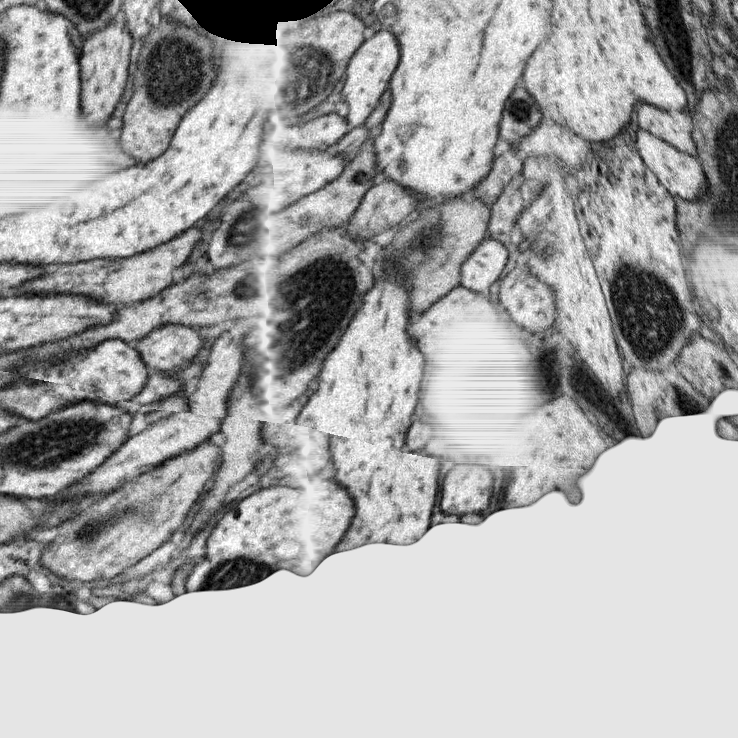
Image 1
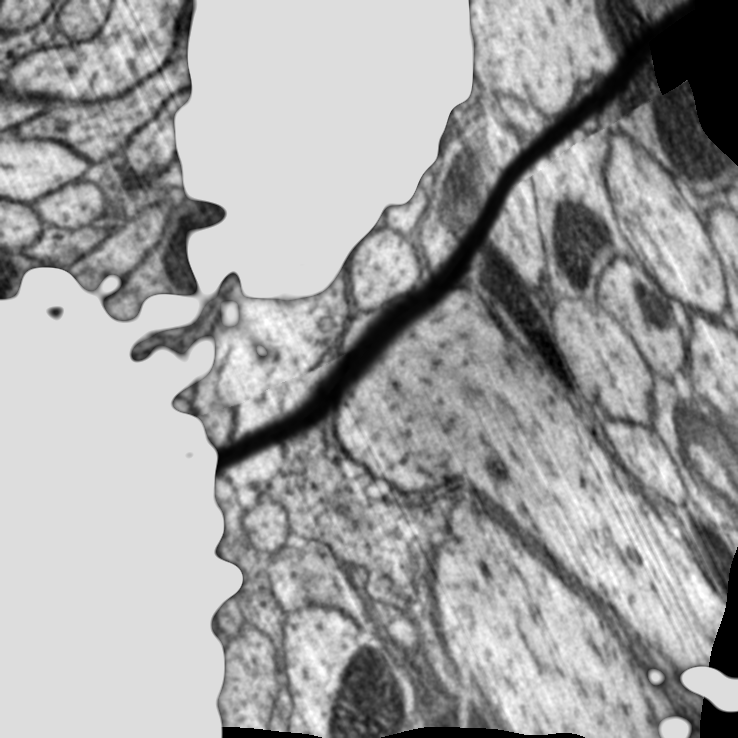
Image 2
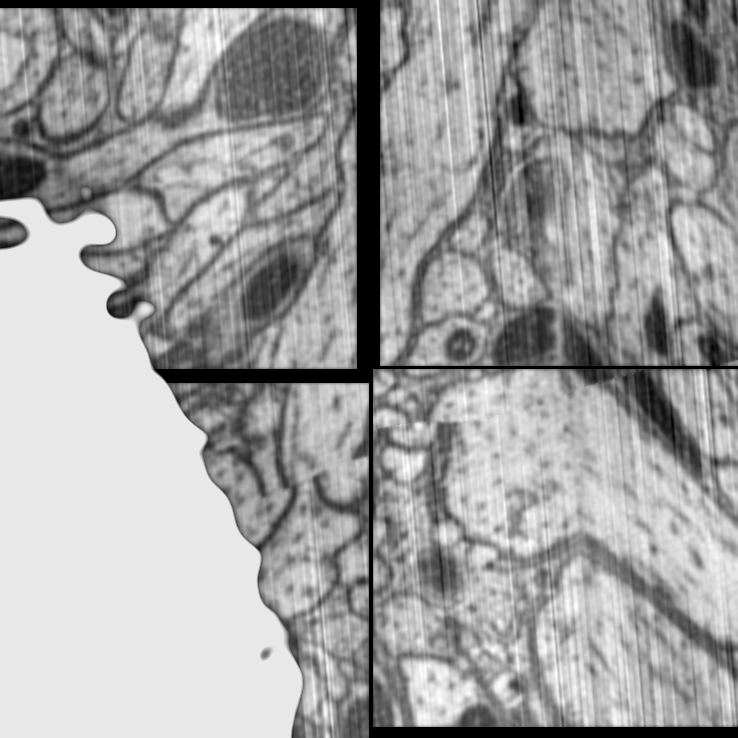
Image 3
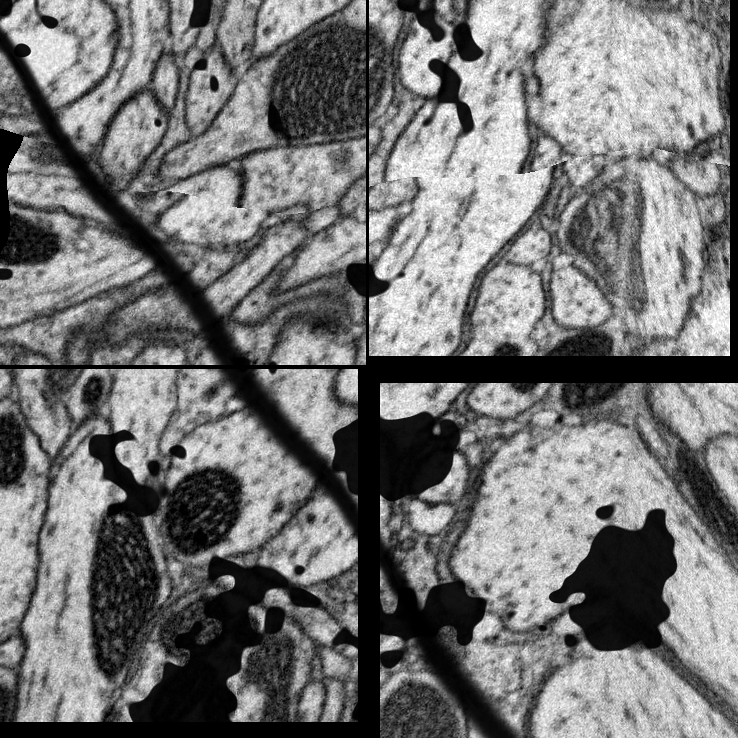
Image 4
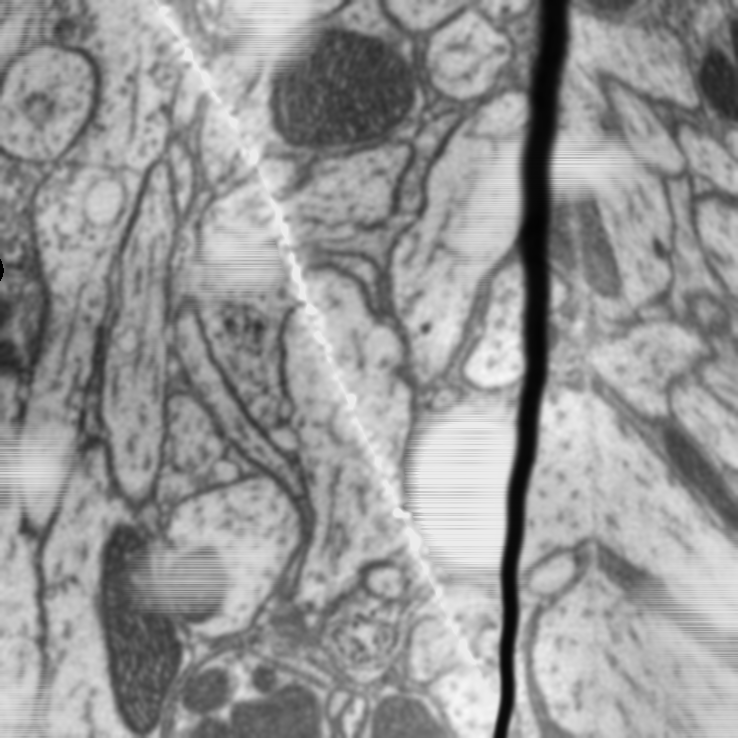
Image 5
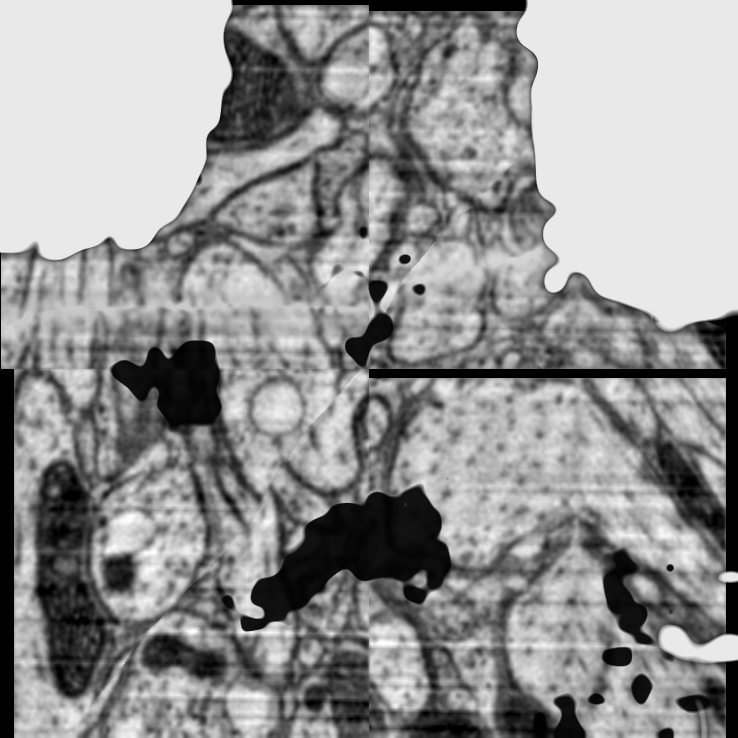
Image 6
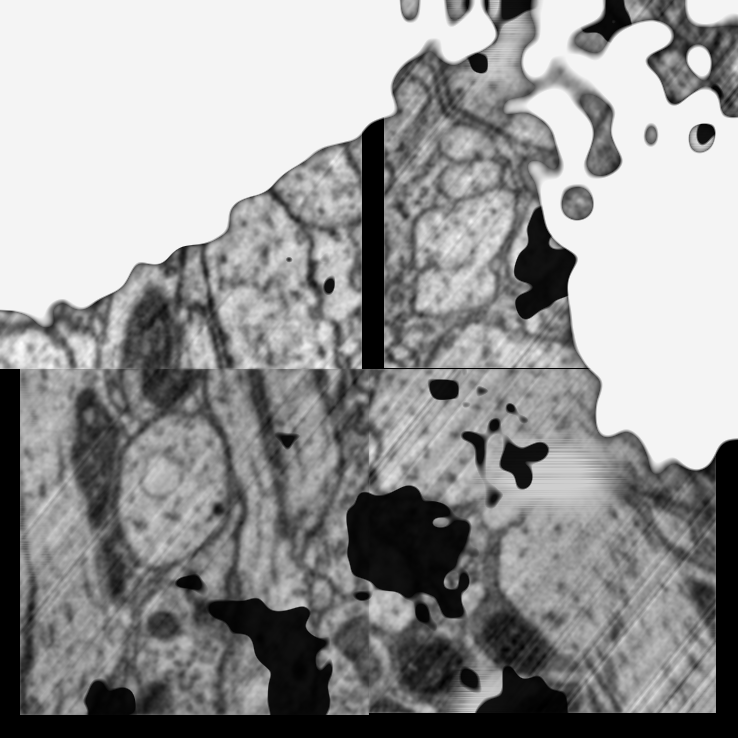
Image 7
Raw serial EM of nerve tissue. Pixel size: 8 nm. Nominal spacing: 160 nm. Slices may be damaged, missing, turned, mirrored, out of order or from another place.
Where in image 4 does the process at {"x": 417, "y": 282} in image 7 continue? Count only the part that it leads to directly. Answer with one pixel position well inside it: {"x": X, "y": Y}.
{"x": 510, "y": 302}

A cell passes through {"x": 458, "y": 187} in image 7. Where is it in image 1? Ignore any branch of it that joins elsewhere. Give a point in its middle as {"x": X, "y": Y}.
{"x": 485, "y": 264}

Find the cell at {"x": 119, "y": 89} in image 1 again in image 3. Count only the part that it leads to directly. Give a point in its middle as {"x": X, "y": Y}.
{"x": 73, "y": 100}

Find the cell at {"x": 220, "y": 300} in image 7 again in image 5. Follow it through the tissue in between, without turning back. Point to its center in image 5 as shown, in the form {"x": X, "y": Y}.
{"x": 364, "y": 512}

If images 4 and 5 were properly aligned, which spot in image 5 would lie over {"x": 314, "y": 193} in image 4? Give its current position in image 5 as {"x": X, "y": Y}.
{"x": 344, "y": 192}

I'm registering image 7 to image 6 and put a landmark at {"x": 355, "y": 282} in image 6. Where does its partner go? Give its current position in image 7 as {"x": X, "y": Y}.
{"x": 413, "y": 213}

